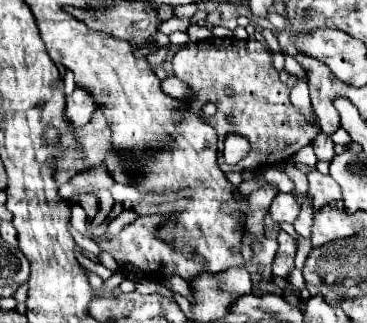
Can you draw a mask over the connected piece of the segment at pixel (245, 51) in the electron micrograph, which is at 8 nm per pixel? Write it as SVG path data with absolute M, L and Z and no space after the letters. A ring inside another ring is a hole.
M235 37L209 39L201 43L189 43L177 49L173 55L175 75L189 85L195 95L187 101L193 113L201 113L207 101L217 101L217 115L211 117L211 125L219 137L219 167L223 173L231 171L255 171L277 163L287 163L299 149L309 145L319 133L315 117L305 119L289 101L289 87L279 79L279 71L273 67L271 53L259 41L239 41ZM235 69L235 73L231 73ZM231 89L231 95L225 91ZM229 131L241 133L251 141L249 155L237 163L227 165L223 161L223 141Z

